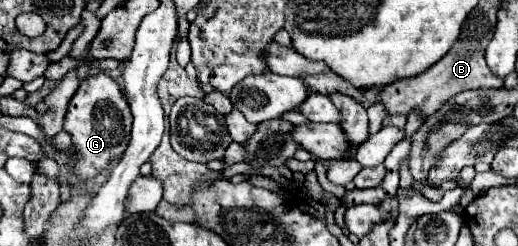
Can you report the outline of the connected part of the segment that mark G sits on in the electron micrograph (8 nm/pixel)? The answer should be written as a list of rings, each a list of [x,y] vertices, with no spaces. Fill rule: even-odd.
[[[107,74],[85,78],[77,88],[73,100],[69,102],[63,124],[63,130],[71,134],[71,142],[75,148],[75,154],[67,160],[67,164],[73,166],[71,172],[85,182],[101,174],[111,160],[121,158],[121,154],[125,152],[125,138],[129,138],[131,122],[133,116],[129,104],[113,78],[109,78]]]

